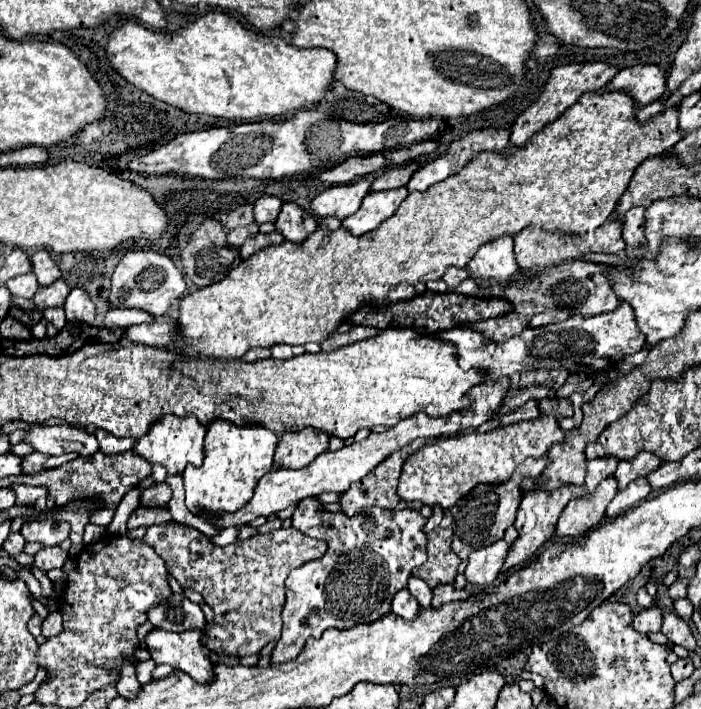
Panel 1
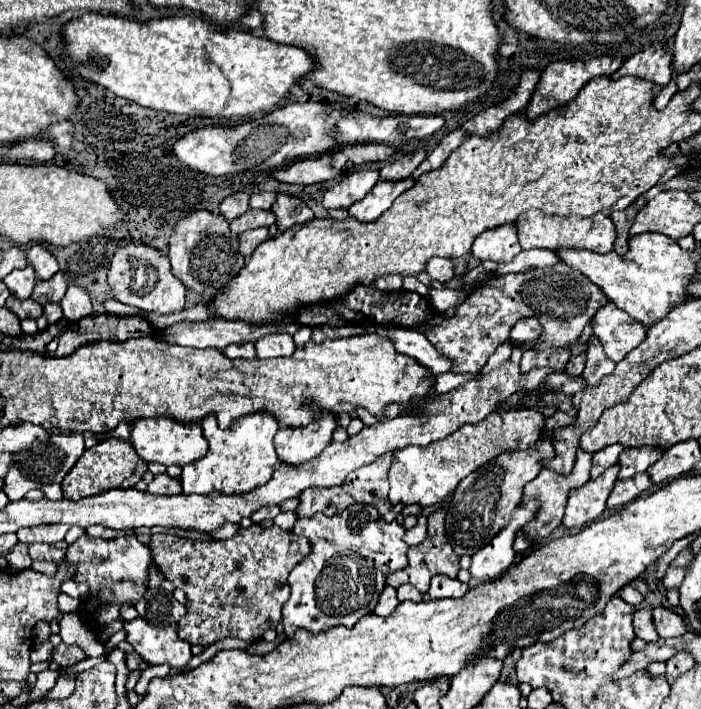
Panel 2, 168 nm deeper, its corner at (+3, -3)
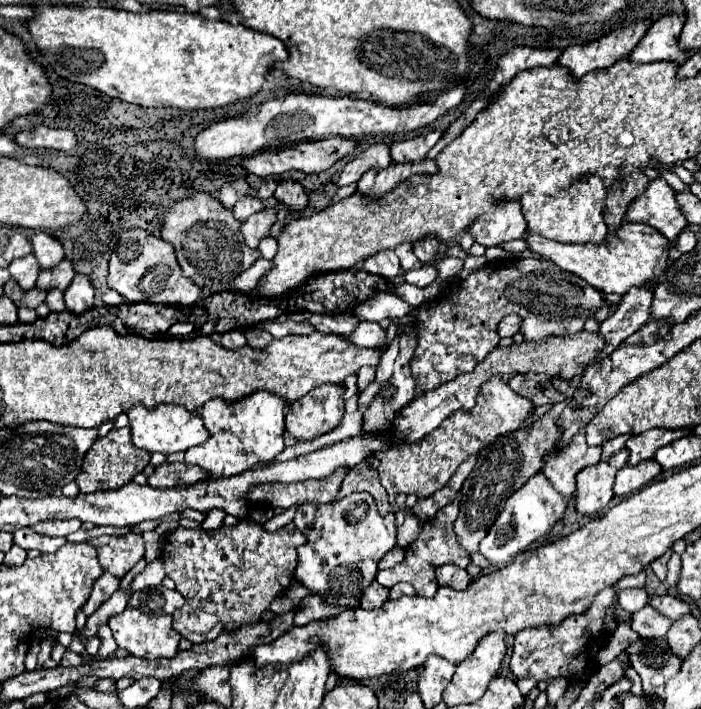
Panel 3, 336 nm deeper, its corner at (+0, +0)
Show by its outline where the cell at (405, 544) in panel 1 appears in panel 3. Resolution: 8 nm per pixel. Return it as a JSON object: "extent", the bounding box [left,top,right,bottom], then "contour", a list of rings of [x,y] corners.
{"extent":[295,492,397,608],"contour":[[[355,492],[351,496],[341,498],[333,504],[303,504],[299,506],[295,518],[295,526],[307,536],[307,544],[297,548],[299,560],[295,568],[295,580],[303,584],[311,594],[317,594],[325,602],[339,606],[339,608],[359,608],[363,592],[371,586],[371,582],[377,576],[377,566],[381,558],[391,552],[397,544],[397,524],[395,516],[389,514],[387,518],[379,516],[375,500],[367,492]]]}

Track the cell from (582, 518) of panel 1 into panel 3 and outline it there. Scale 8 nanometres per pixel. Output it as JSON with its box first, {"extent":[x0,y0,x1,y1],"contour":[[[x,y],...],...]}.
{"extent":[575,448,629,516],"contour":[[[623,448],[619,454],[611,456],[609,462],[599,462],[591,468],[583,468],[577,474],[575,490],[575,510],[583,516],[601,512],[613,498],[615,474],[627,464],[629,450]]]}

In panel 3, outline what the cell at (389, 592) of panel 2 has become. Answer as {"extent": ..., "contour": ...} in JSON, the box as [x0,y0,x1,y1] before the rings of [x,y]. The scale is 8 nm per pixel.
{"extent":[361,582,389,610],"contour":[[[375,582],[375,584],[371,584],[367,588],[367,592],[363,592],[361,606],[367,608],[367,610],[375,610],[375,608],[381,608],[387,600],[389,600],[389,588],[385,588],[379,582]]]}

